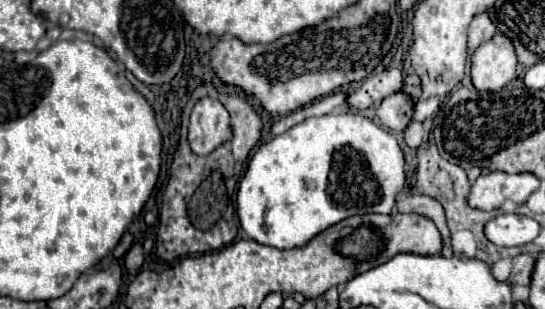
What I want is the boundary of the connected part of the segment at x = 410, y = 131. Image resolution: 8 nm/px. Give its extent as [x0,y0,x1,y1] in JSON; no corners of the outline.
[404,122,424,150]

